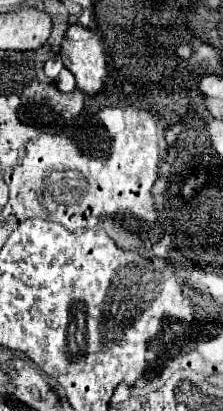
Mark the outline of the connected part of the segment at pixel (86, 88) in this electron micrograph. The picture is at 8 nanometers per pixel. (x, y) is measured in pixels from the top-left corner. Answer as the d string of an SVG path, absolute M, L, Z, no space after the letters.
M80 23L70 25L62 39L60 55L64 65L76 77L80 91L88 95L100 91L106 79L106 57L100 35L96 31L86 29Z

